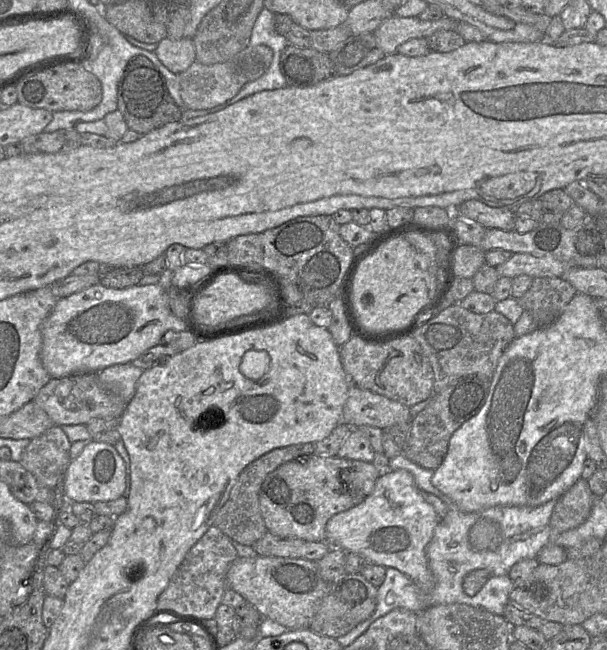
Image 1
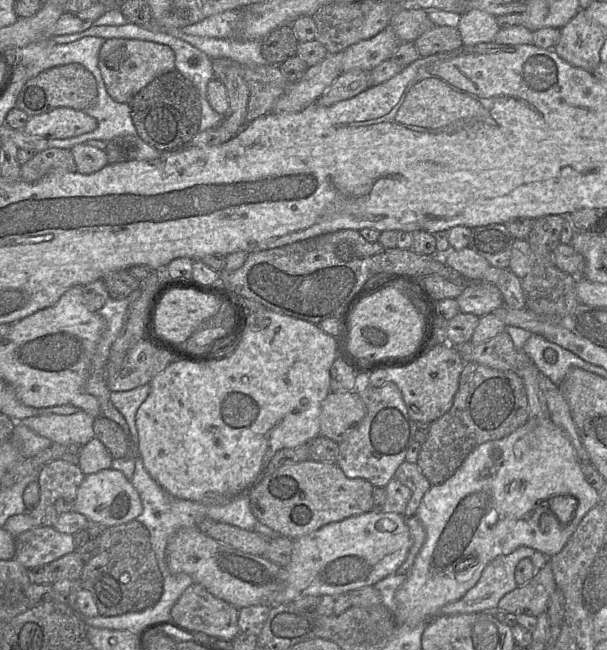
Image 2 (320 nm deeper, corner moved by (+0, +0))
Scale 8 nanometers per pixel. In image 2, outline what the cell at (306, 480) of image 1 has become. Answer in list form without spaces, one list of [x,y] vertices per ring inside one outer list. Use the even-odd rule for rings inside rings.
[[[311,459],[286,464],[266,474],[248,491],[250,509],[256,519],[292,540],[321,527],[372,510],[374,486],[362,478],[348,478],[336,462]]]

